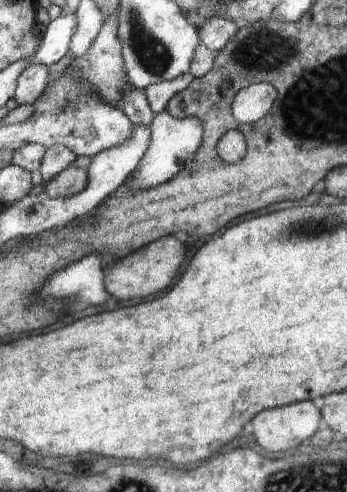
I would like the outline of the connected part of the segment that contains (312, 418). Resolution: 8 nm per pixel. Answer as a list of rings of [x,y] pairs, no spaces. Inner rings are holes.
[[[300,401],[256,414],[252,418],[252,434],[264,450],[298,450],[319,429],[321,422],[319,410],[312,401]]]

